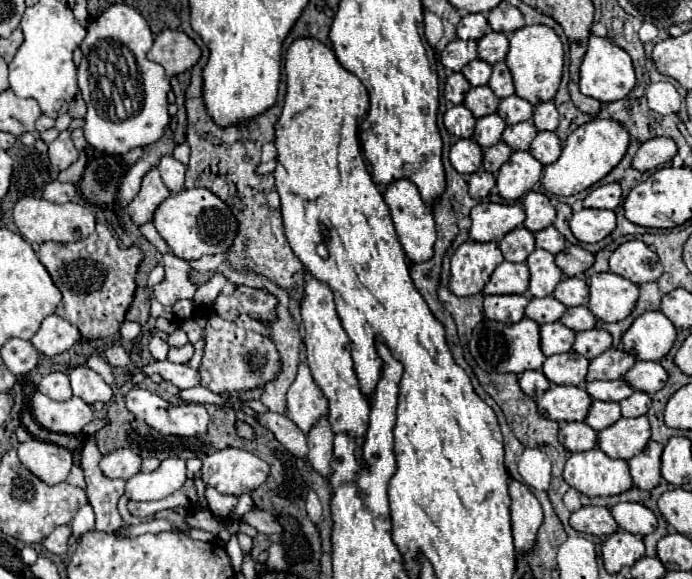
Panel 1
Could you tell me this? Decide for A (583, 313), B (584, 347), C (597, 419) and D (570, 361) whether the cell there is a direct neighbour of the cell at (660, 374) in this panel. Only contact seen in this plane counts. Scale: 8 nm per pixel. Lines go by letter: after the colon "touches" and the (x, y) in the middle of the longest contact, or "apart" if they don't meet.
A: apart
B: apart
C: apart
D: apart

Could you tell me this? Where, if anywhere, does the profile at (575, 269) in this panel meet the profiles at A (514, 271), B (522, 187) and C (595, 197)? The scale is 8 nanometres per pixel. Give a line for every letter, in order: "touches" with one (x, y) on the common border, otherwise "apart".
A: apart
B: apart
C: apart

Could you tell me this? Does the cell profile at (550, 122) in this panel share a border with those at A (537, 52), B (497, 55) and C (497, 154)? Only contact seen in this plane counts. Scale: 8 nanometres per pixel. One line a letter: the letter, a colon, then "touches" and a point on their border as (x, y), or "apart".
A: touches (543, 101)
B: apart
C: apart

